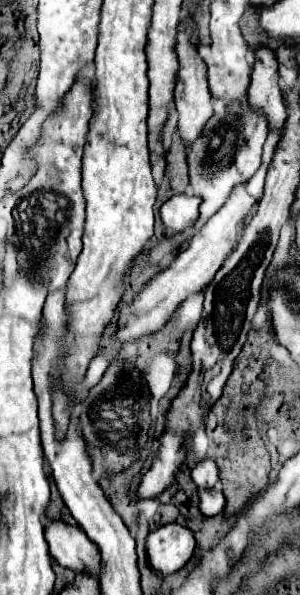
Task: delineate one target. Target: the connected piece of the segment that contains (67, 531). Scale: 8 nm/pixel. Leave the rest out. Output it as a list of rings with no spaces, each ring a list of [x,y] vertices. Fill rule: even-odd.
[[[49,519],[45,523],[45,541],[49,543],[49,553],[59,565],[77,573],[99,573],[101,559],[97,557],[97,545],[93,545],[79,527],[67,525],[59,519]]]

